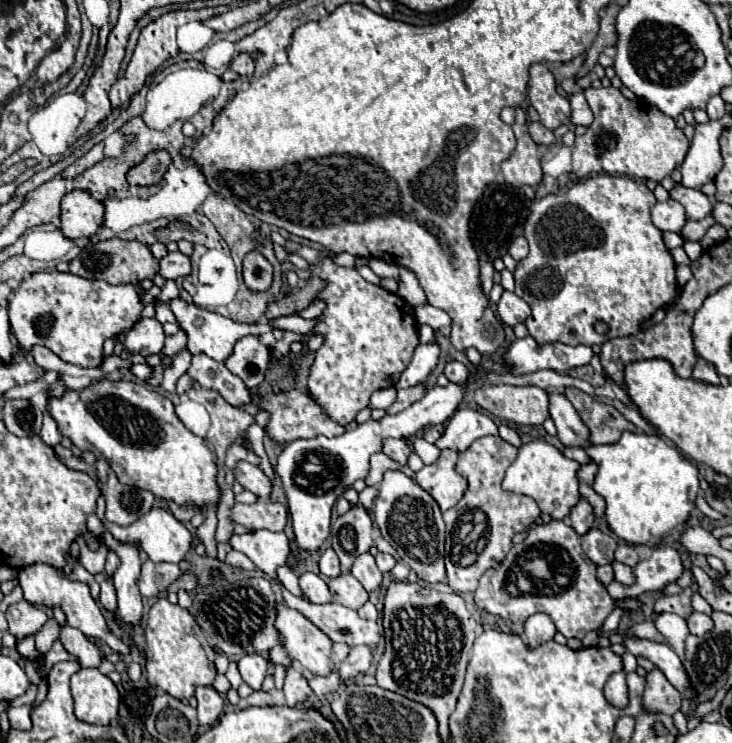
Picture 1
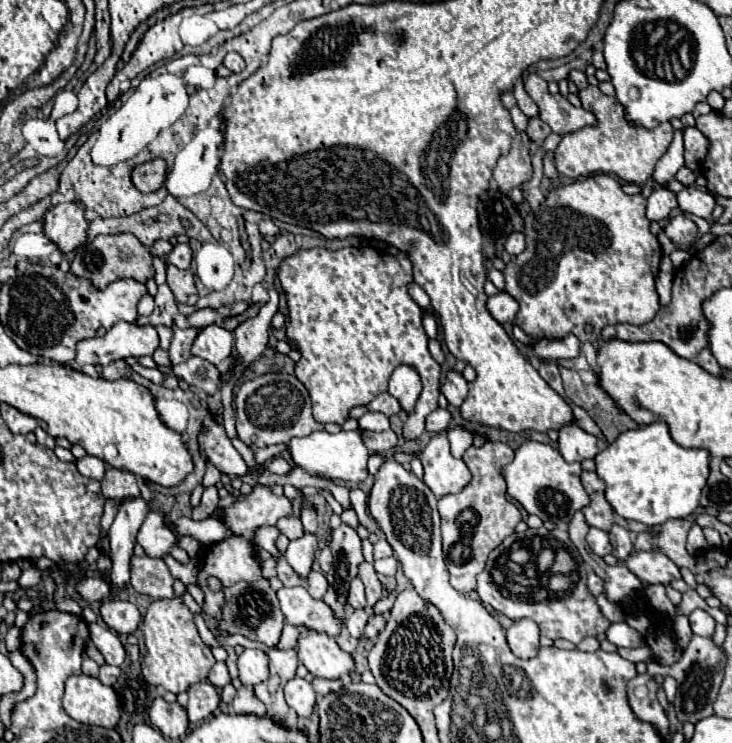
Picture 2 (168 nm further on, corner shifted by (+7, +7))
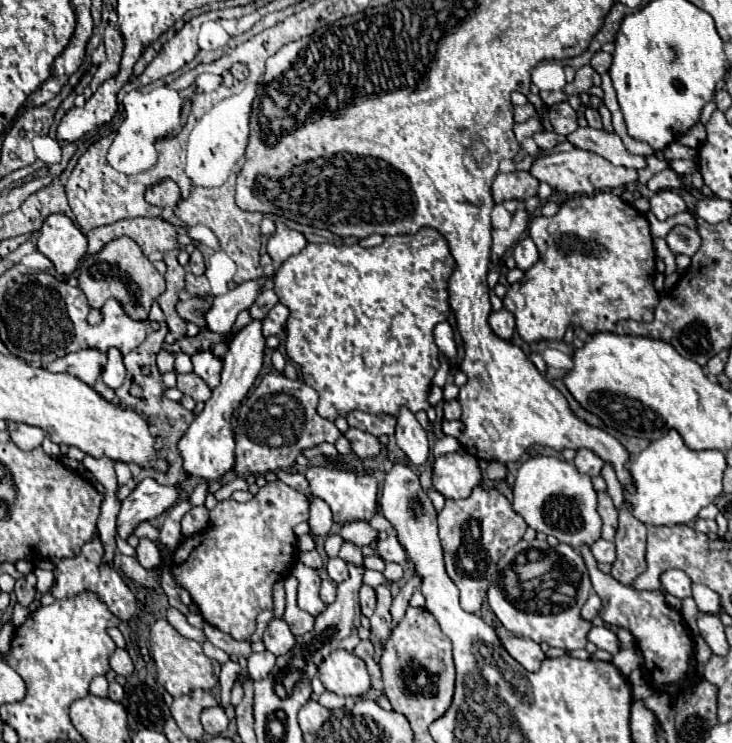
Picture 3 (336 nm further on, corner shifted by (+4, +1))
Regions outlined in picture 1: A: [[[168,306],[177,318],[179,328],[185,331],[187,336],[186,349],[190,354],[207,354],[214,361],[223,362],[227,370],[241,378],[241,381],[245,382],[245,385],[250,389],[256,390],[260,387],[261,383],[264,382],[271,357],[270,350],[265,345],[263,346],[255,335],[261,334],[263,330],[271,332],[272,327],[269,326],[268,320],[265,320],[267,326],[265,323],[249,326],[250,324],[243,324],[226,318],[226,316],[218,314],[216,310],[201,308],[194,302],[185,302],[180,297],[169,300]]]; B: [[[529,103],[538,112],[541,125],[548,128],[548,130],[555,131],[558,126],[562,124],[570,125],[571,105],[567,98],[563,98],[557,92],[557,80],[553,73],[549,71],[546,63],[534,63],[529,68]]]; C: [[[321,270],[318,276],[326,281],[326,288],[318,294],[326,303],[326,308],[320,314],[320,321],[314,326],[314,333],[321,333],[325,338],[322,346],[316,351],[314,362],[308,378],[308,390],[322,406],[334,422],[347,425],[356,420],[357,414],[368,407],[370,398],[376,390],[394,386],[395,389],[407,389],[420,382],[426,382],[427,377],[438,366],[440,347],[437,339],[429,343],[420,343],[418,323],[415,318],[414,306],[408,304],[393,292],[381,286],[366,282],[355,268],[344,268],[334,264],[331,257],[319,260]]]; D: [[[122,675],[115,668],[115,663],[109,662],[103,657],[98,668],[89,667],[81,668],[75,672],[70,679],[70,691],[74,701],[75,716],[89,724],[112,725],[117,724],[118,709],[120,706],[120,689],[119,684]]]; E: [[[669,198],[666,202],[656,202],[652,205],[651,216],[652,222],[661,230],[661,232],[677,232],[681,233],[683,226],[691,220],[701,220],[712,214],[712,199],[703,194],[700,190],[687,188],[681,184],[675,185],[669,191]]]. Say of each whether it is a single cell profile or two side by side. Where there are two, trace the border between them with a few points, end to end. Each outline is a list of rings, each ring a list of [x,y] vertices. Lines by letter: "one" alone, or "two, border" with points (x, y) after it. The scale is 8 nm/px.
A: two, border (254, 335), (244, 335), (232, 347), (232, 352), (224, 362)
B: one
C: two, border (420, 343), (414, 348), (410, 361), (394, 385)
D: two, border (97, 669), (108, 677), (118, 684)
E: two, border (670, 197), (682, 206), (688, 218)

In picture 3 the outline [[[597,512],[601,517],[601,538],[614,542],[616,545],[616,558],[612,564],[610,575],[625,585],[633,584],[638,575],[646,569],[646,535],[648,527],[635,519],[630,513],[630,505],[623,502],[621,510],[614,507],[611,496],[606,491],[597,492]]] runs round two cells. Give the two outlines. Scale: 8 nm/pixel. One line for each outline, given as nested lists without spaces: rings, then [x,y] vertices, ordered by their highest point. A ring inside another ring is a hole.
[[[606,491],[597,492],[597,512],[601,517],[601,538],[614,542],[618,526],[618,509],[614,507],[611,496]]]
[[[623,502],[618,510],[618,526],[614,538],[616,558],[610,575],[625,585],[633,584],[646,569],[646,535],[648,527],[630,513],[630,505]]]

